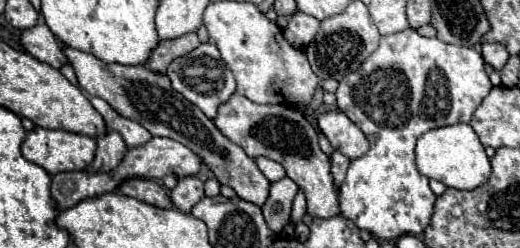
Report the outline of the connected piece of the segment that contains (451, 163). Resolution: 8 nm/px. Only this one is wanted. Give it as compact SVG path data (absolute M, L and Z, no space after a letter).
M470 124L442 126L422 134L416 144L416 166L424 176L456 190L474 190L490 178L490 160Z

